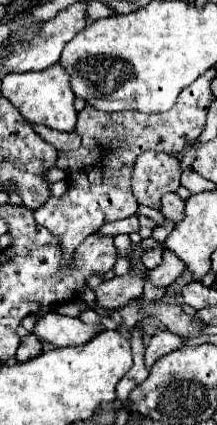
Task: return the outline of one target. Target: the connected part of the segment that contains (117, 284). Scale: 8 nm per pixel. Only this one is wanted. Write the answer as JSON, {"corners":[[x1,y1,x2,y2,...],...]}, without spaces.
{"corners":[[133,270,123,276,115,276,113,280,103,282,95,290,97,302,107,308,121,308,123,304,129,304,131,300,143,294,143,284,145,284,145,276]]}

